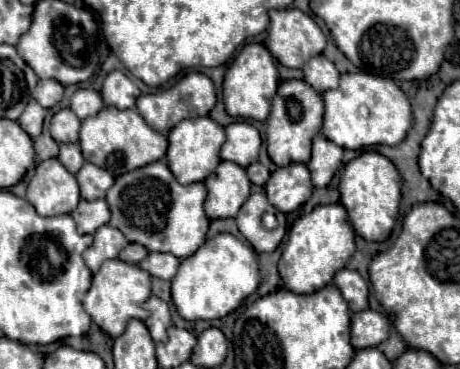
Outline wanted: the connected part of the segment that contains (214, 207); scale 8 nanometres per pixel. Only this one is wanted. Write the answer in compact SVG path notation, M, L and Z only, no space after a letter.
M221 161L217 171L205 179L205 185L209 191L205 199L209 219L235 217L251 193L251 181L245 169L231 161Z

